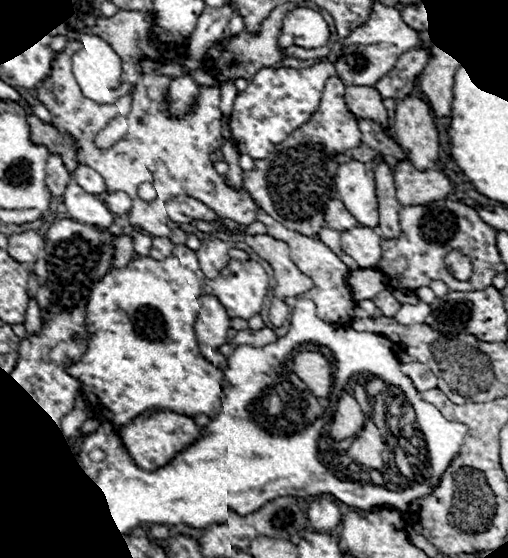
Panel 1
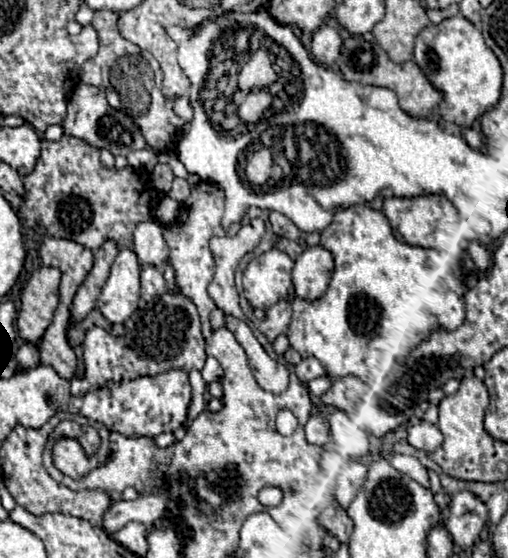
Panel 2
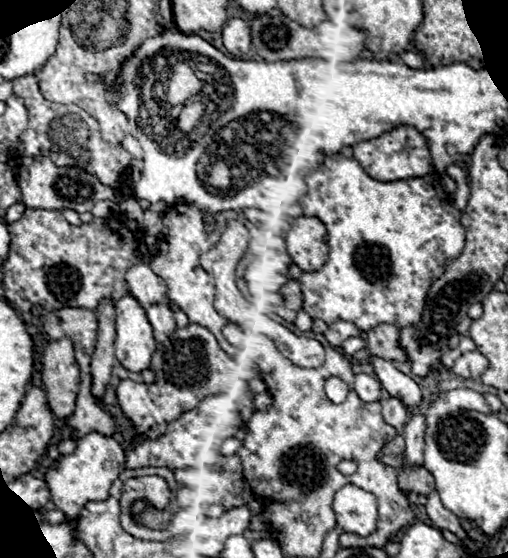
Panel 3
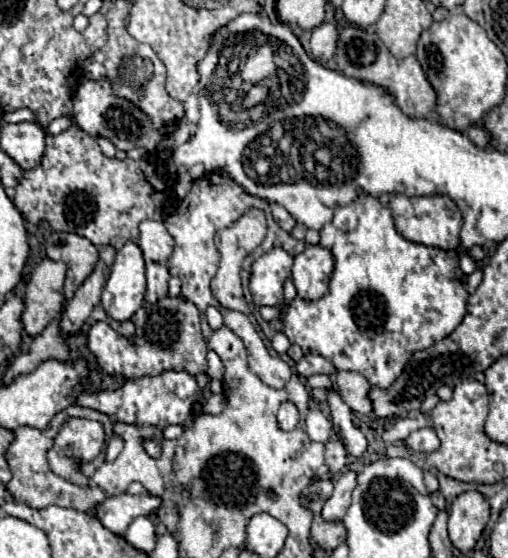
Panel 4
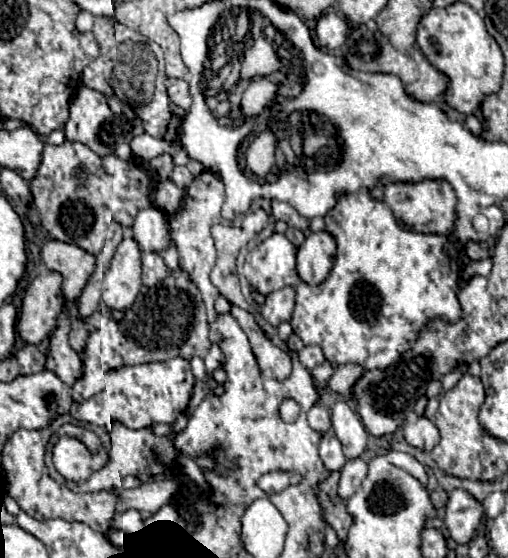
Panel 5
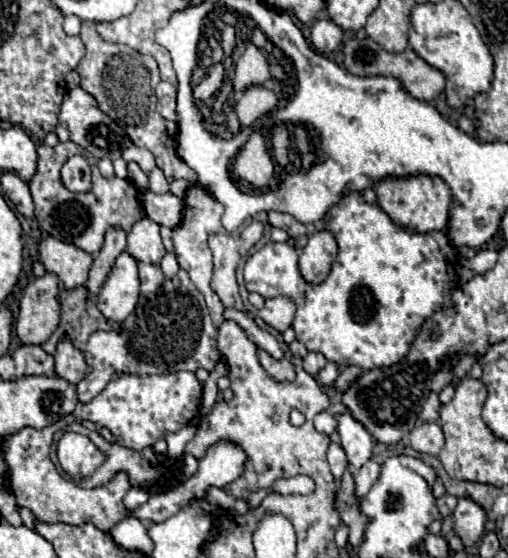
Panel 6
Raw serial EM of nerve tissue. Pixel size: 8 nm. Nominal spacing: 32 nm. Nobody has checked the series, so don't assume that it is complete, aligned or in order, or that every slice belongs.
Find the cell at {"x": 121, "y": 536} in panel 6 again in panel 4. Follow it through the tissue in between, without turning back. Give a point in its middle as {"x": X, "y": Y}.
{"x": 142, "y": 535}

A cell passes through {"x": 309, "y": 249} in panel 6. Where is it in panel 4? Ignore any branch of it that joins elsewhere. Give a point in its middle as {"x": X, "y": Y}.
{"x": 313, "y": 270}

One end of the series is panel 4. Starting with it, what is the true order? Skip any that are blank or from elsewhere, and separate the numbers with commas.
4, 3, 2, 5, 1, 6

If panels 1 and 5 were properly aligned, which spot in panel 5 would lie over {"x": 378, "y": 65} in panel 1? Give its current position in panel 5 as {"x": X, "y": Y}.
{"x": 33, "y": 385}

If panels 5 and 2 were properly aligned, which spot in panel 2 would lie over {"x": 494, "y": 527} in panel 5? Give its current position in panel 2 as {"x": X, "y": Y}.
{"x": 497, "y": 531}

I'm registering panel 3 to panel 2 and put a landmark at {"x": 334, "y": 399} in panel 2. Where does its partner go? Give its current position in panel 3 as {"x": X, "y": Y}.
{"x": 373, "y": 351}

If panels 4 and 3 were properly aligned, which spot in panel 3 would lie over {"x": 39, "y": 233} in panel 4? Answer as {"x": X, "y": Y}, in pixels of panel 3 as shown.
{"x": 35, "y": 318}

